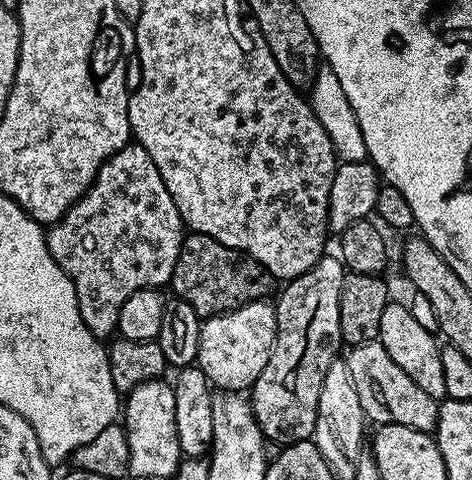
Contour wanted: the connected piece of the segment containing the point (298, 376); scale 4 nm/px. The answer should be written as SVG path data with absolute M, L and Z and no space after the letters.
M326 254L306 273L290 280L277 298L278 336L274 351L249 393L254 417L264 438L286 445L306 442L314 436L321 382L343 345L340 295L346 274L342 260L334 254Z

